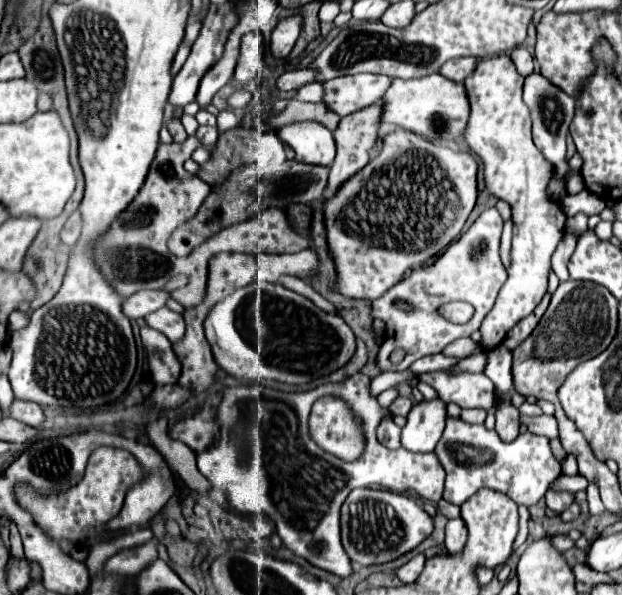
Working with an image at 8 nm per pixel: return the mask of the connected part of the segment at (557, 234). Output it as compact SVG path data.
M508 54L478 60L472 76L466 78L470 120L464 138L472 152L476 152L484 162L484 176L490 194L506 200L512 206L514 218L508 280L500 288L494 308L480 326L480 344L484 350L500 346L506 334L540 304L548 286L550 258L564 238L566 216L560 210L560 204L546 196L546 186L552 178L552 164L532 142L532 122L528 108L522 102L522 82L524 78L518 74L516 66L512 66L512 58Z

